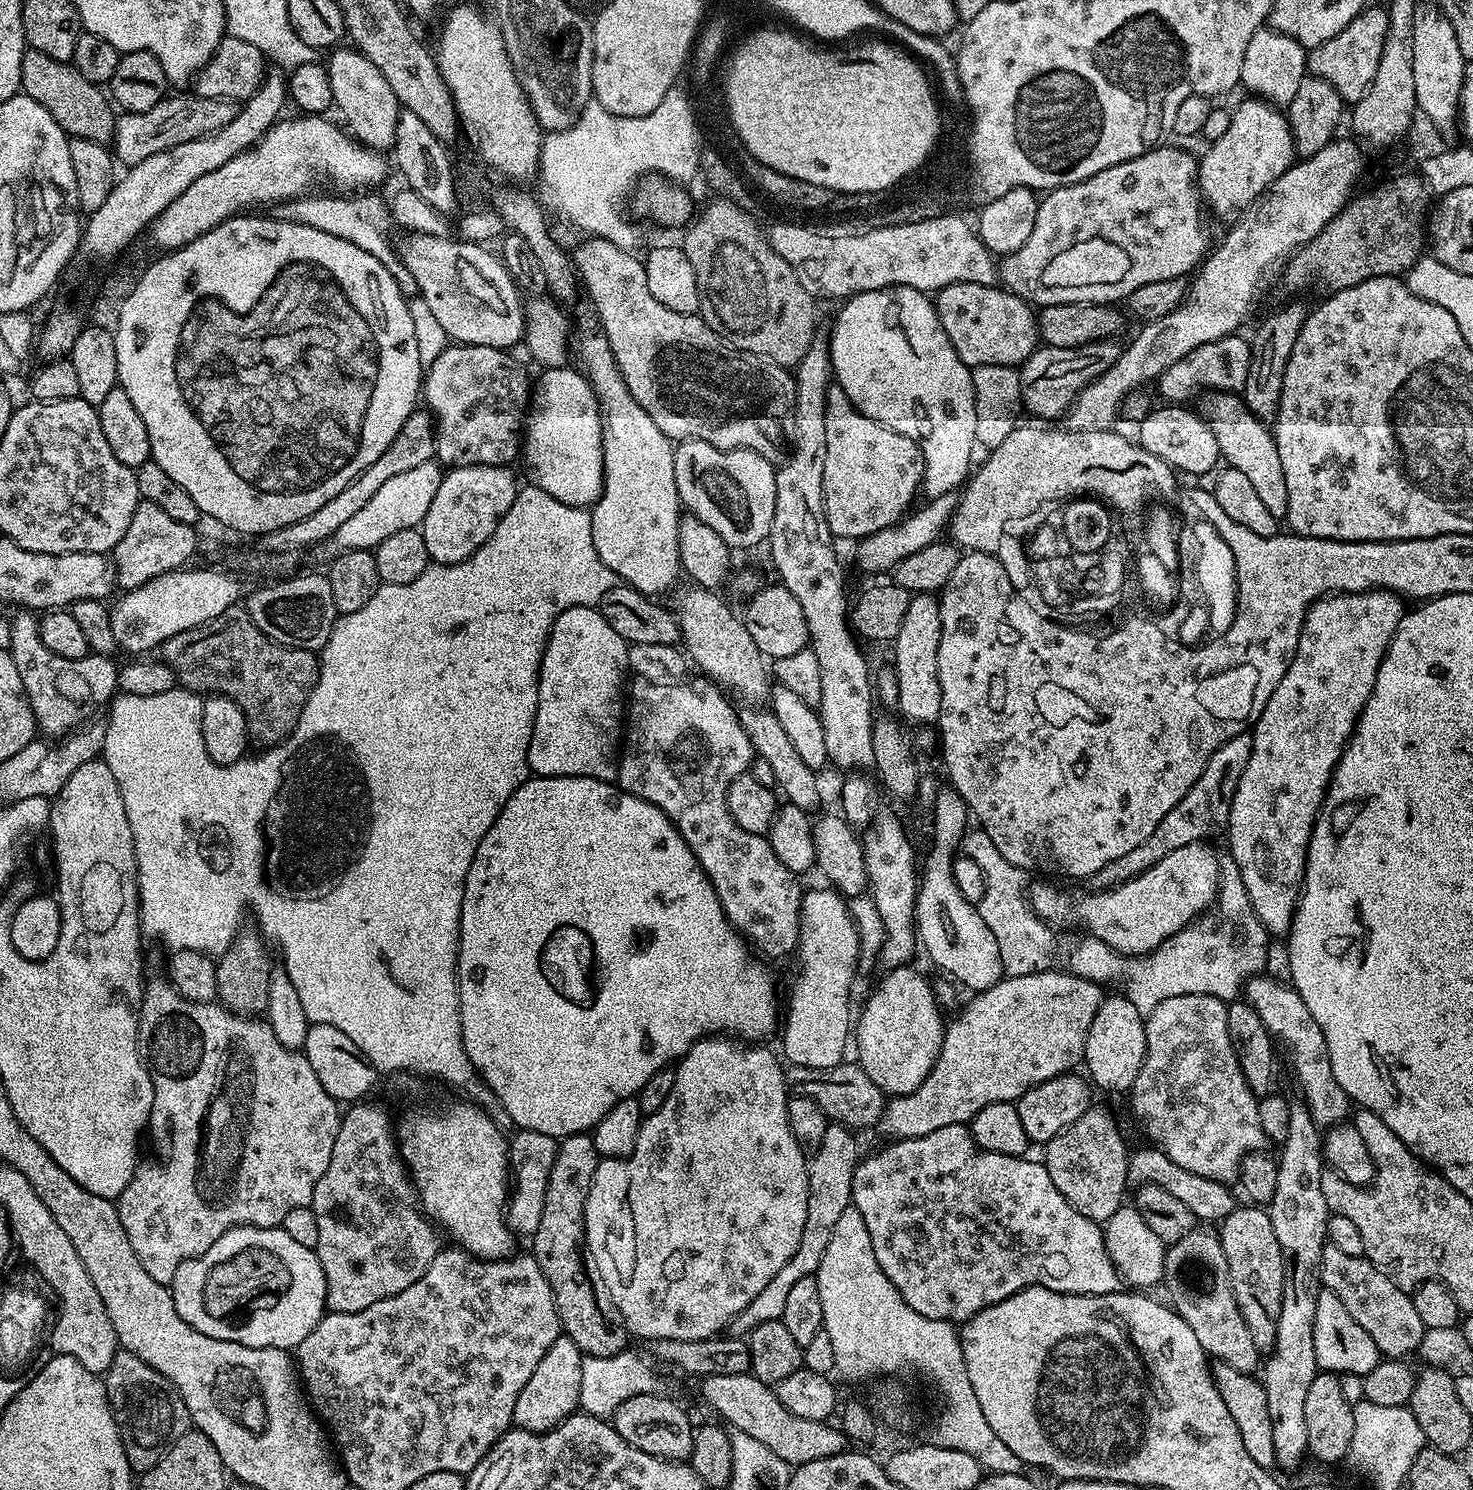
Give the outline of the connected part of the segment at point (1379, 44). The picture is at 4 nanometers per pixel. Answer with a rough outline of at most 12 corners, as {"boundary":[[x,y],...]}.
{"boundary":[[1369,6],[1308,52],[1308,72],[1354,102],[1370,90],[1388,13]]}

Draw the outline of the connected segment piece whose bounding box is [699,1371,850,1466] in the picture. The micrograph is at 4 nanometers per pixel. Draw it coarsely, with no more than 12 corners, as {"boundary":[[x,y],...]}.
{"boundary":[[751,1371],[705,1376],[699,1399],[791,1466],[849,1447],[798,1418]]}

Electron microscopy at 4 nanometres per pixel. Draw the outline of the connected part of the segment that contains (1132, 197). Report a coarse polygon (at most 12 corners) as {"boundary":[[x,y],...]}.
{"boundary":[[1151,148],[1051,189],[999,261],[1033,306],[1195,273],[1198,160]]}

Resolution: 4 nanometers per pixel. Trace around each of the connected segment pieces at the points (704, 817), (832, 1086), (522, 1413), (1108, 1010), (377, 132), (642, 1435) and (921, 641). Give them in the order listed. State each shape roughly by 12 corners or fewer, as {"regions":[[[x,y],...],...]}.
{"regions":[[[711,679],[631,681],[619,787],[670,818],[755,951],[802,887],[726,802],[751,769]],[[843,1062],[793,1064],[791,1095],[805,1096],[829,1121],[853,1130],[877,1125],[886,1093]],[[561,1334],[514,1402],[513,1425],[548,1432],[580,1408],[585,1355]],[[1105,995],[1082,1061],[1097,1089],[1131,1089],[1146,1054],[1145,1016]],[[353,47],[326,60],[332,103],[360,143],[396,142],[400,99]],[[642,1394],[610,1423],[663,1460],[692,1455],[694,1425],[675,1399]],[[913,595],[892,652],[905,721],[939,721],[939,599]]]}

